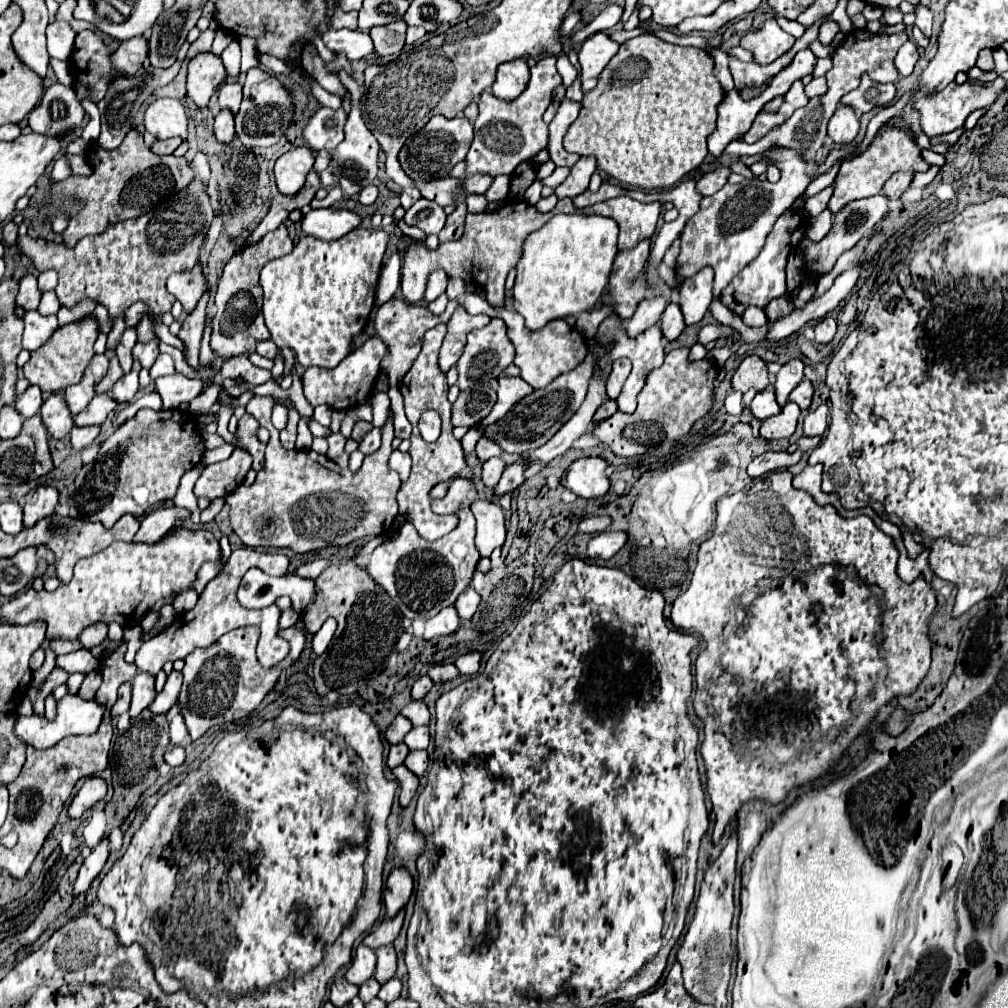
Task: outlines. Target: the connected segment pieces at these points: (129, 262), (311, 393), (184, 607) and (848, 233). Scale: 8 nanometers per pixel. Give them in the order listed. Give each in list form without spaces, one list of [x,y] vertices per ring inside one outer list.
[[[204,153],[196,155],[194,171],[194,179],[182,191],[172,195],[172,211],[150,211],[140,219],[114,223],[102,235],[84,237],[74,249],[68,249],[62,243],[22,235],[16,243],[18,253],[30,257],[38,271],[54,269],[58,273],[56,295],[64,307],[72,307],[88,297],[108,307],[110,315],[120,319],[124,309],[136,301],[144,301],[154,315],[162,315],[170,311],[176,301],[166,291],[168,275],[190,271],[198,263],[202,239],[216,217],[216,209],[208,195],[210,167]]]
[[[368,339],[354,353],[350,353],[334,371],[322,371],[320,367],[308,367],[302,375],[304,397],[314,407],[326,403],[332,409],[342,409],[342,411],[366,403],[368,397],[372,395],[374,381],[380,373],[382,355],[386,355],[386,345],[380,343],[380,339]]]
[[[194,590],[178,595],[176,599],[174,599],[174,609],[176,609],[176,613],[180,615],[180,613],[190,611],[190,609],[196,605],[198,598],[199,596]]]
[[[872,195],[868,199],[860,199],[860,201],[854,201],[854,203],[848,203],[840,213],[834,215],[834,225],[832,225],[832,231],[820,241],[820,243],[810,243],[808,237],[804,237],[802,241],[802,247],[804,247],[804,259],[806,263],[810,263],[810,271],[814,271],[816,275],[824,275],[824,273],[830,273],[834,263],[838,261],[838,257],[852,249],[862,237],[870,235],[874,225],[886,217],[888,213],[888,197],[886,195]]]

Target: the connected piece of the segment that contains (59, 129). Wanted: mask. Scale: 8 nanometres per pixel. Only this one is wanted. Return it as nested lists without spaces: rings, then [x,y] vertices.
[[[62,83],[50,85],[38,107],[28,117],[30,129],[40,135],[64,135],[84,119],[82,105],[74,99],[74,89]]]

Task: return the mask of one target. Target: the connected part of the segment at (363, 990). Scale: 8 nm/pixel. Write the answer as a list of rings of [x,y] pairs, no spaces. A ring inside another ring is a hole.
[[[368,979],[366,983],[360,985],[360,993],[358,993],[358,997],[360,997],[364,1003],[368,1003],[370,999],[374,999],[374,997],[378,995],[378,991],[380,991],[380,983],[378,983],[376,979]]]

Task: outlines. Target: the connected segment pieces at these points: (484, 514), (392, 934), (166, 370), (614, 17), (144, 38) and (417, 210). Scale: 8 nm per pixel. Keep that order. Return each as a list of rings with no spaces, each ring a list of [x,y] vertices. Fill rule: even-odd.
[[[476,499],[470,505],[470,511],[476,517],[476,547],[482,557],[490,557],[490,553],[506,539],[504,513],[494,501],[484,499]]]
[[[400,911],[394,919],[380,921],[378,927],[374,927],[372,933],[366,935],[364,945],[370,947],[370,949],[378,949],[382,945],[390,945],[398,937],[398,933],[402,929],[402,921],[404,921],[404,911]]]
[[[158,355],[158,359],[154,361],[154,365],[150,367],[150,379],[158,379],[164,375],[172,375],[174,371],[174,359],[170,355]]]
[[[608,5],[591,23],[571,36],[572,46],[582,43],[596,32],[612,28],[621,19],[623,11],[618,5]]]
[[[144,33],[140,37],[128,39],[126,43],[120,43],[120,47],[110,57],[110,61],[114,63],[114,73],[134,75],[148,55],[148,39],[150,35]]]
[[[420,199],[406,211],[404,221],[408,225],[414,225],[414,227],[422,229],[426,235],[432,235],[432,233],[442,231],[444,223],[446,223],[446,213],[438,203]]]

